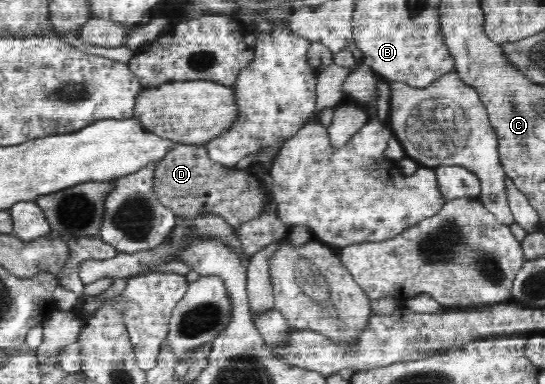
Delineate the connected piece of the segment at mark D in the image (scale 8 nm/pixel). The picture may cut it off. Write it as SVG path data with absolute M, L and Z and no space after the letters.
M181 144L158 163L154 172L153 194L158 203L168 208L179 220L197 217L199 213L214 213L226 223L237 229L241 224L258 219L267 208L267 196L262 181L254 176L248 169L231 169L210 159L206 148L197 144Z

